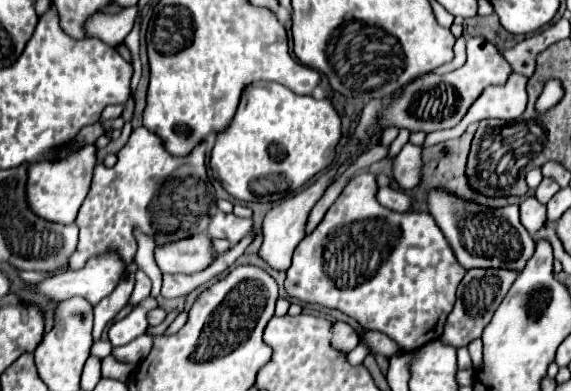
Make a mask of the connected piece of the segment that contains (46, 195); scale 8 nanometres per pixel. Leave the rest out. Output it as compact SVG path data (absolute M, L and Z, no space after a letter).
M82 146L82 150L74 152L72 156L56 162L34 162L28 172L28 200L30 208L38 212L38 216L52 220L52 222L62 222L62 224L72 224L76 220L76 214L84 202L84 198L90 192L92 184L92 174L96 166L96 148L94 146Z

